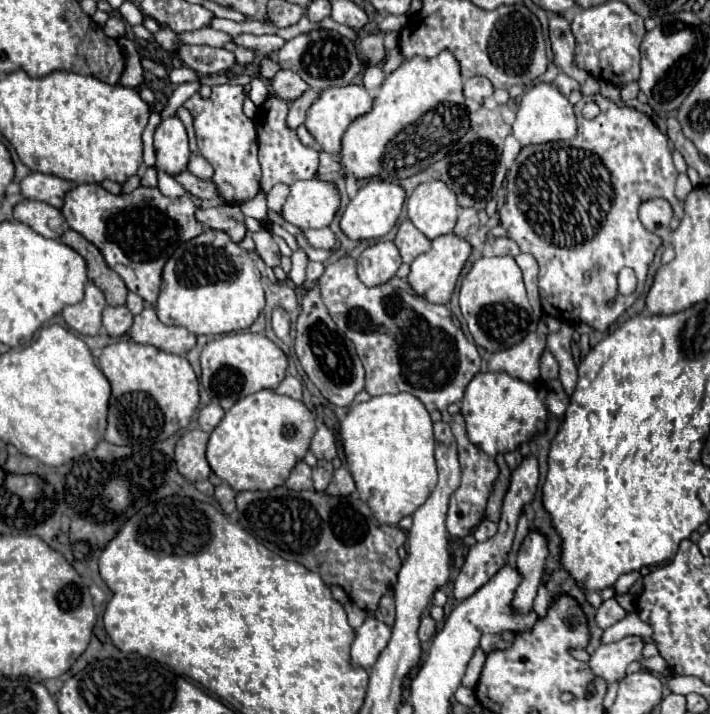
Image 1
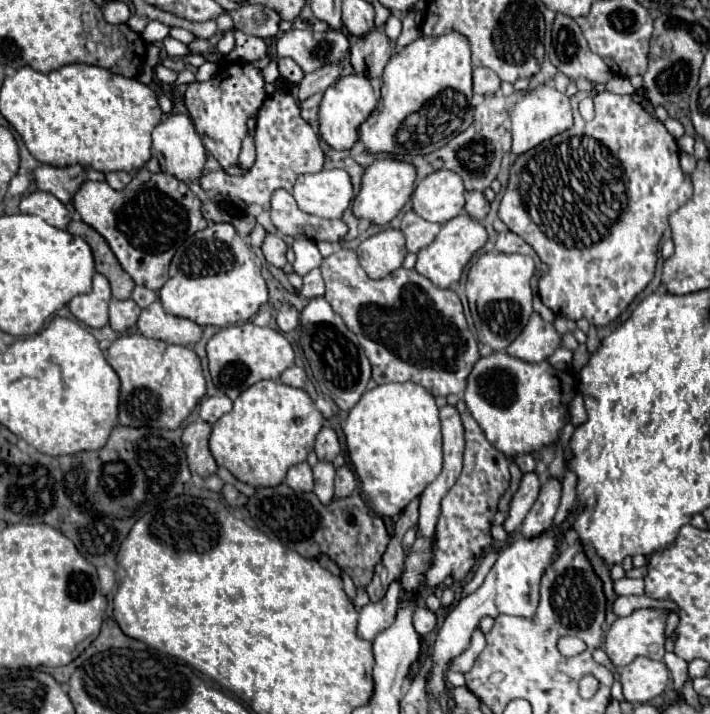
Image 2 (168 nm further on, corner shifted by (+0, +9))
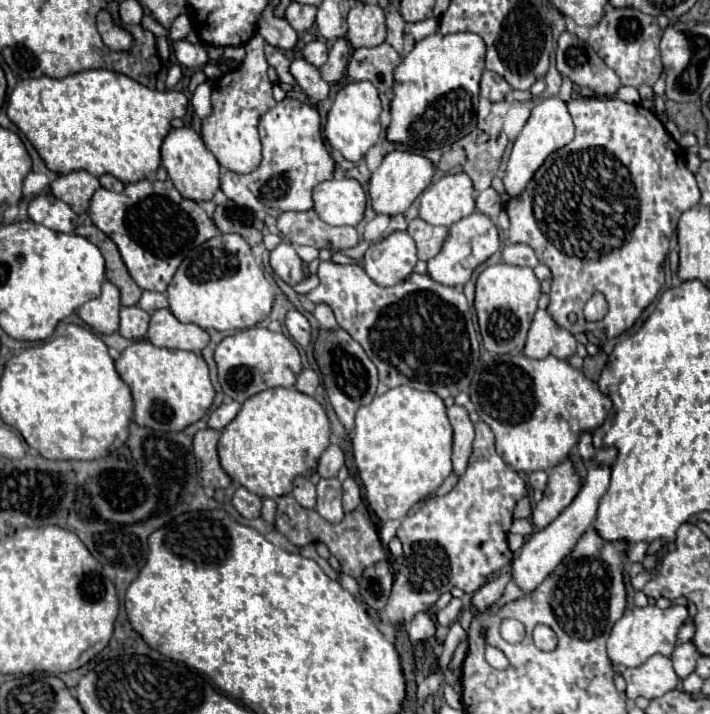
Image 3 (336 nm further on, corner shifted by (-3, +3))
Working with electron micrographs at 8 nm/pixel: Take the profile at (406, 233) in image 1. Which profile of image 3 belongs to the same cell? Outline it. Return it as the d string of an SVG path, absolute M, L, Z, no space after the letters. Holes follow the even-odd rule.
M416 217L416 219L412 219L410 225L408 225L408 233L410 233L410 237L416 241L418 257L420 257L422 261L428 261L428 259L432 259L432 257L440 251L442 243L444 243L444 239L446 239L446 235L448 235L448 229L446 229L446 227L430 225L430 223L426 223L424 219Z

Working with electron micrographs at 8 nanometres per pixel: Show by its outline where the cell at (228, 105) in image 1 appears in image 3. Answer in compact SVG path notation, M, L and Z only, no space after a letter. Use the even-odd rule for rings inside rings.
M254 35L246 47L246 59L236 71L224 73L212 87L212 115L202 121L202 139L218 163L234 173L252 173L262 161L262 145L258 137L260 117L276 105L272 97L272 83L268 79L268 63L264 57L264 39Z

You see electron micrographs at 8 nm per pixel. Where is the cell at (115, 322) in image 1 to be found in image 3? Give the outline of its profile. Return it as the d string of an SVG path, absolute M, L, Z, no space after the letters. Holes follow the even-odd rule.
M138 305L122 307L120 309L120 329L118 329L118 333L126 339L146 337L148 323L150 323L150 315L144 309L140 309Z

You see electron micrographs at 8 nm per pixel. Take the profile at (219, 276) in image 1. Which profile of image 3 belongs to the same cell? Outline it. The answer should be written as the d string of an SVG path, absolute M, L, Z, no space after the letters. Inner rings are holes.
M220 233L212 237L210 241L202 243L200 247L192 249L188 257L178 267L172 283L166 291L170 311L174 317L182 323L192 323L202 329L216 329L216 331L230 331L230 329L248 329L256 323L264 321L270 315L272 303L274 303L274 291L270 283L266 281L260 265L256 263L250 245L236 233Z

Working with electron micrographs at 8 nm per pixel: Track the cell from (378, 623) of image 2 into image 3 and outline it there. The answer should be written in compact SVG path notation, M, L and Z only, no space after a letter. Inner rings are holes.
M478 421L474 451L470 455L468 469L460 477L458 485L446 495L424 499L420 503L420 507L412 509L402 519L402 527L398 527L398 531L396 531L396 537L400 539L402 547L404 547L404 561L396 573L390 601L388 601L386 609L380 613L380 619L384 623L390 623L392 627L396 627L398 623L410 623L418 611L428 611L430 607L434 607L438 597L446 591L452 591L452 587L458 587L464 593L472 595L488 581L488 577L492 573L508 567L514 559L514 553L508 549L506 537L508 537L508 531L512 525L514 507L526 493L528 493L528 489L526 489L524 479L516 471L512 471L502 461L502 457L496 453L492 429L484 421Z

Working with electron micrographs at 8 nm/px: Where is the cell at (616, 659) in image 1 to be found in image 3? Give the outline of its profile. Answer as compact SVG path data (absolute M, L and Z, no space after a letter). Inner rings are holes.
M656 605L632 607L612 629L612 635L608 639L608 657L612 659L612 663L620 663L626 667L638 667L654 653L670 657L676 647L678 629L684 625L686 619L688 619L686 605L672 605L666 611L662 611Z

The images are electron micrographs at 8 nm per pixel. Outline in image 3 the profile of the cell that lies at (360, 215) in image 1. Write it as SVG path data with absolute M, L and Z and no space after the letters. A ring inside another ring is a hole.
M390 151L382 165L372 173L370 177L370 201L376 213L386 213L386 215L398 215L404 213L412 201L430 185L434 177L434 163L418 153L412 151Z

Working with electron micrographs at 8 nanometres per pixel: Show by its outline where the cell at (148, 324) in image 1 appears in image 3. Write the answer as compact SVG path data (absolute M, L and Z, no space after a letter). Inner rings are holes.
M158 309L152 319L150 319L150 329L148 329L148 339L156 347L166 347L166 349L186 349L200 353L210 337L208 331L200 329L198 325L184 325L180 323L170 309Z

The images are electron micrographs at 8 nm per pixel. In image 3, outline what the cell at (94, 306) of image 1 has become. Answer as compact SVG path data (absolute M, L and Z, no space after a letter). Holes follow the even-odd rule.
M106 281L102 285L100 297L94 297L88 303L84 303L78 309L78 315L96 333L108 335L108 333L118 331L118 325L120 325L120 317L118 317L120 307L122 307L120 305L120 291L110 281Z

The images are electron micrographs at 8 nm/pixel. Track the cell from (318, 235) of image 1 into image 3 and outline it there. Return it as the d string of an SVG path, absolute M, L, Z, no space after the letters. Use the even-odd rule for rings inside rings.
M314 209L310 211L286 211L278 217L280 233L296 245L312 245L316 249L344 251L358 243L354 227L334 227L324 223Z

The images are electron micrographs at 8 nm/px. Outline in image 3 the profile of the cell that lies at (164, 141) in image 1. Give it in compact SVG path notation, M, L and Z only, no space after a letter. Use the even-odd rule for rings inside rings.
M192 127L172 129L168 133L162 143L162 165L178 193L190 201L212 201L214 193L220 189L220 165Z

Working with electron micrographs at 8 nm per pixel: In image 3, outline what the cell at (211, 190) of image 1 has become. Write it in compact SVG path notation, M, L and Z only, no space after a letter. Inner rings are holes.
M286 97L262 117L258 131L264 155L260 167L250 175L226 171L222 175L220 189L236 205L246 205L254 211L266 211L272 217L278 217L284 211L308 211L314 205L314 187L322 181L334 179L334 159L330 157L322 139L320 113L316 105Z

